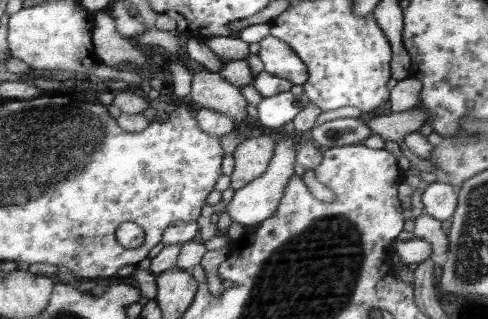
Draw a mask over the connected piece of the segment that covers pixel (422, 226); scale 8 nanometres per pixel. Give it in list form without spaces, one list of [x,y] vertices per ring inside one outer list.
[[[425,213],[415,220],[415,229],[412,231],[415,238],[428,241],[432,245],[431,259],[435,266],[442,266],[447,259],[448,234],[443,231],[442,221]]]

